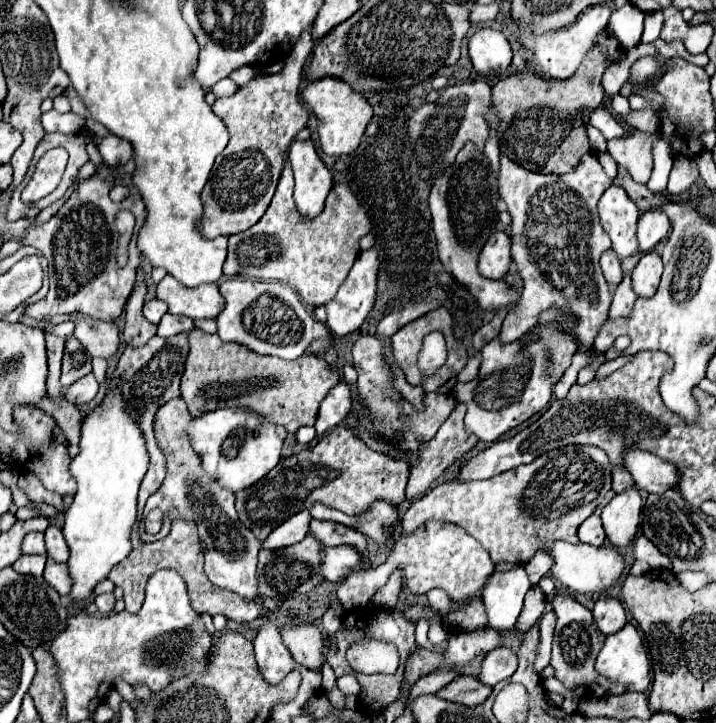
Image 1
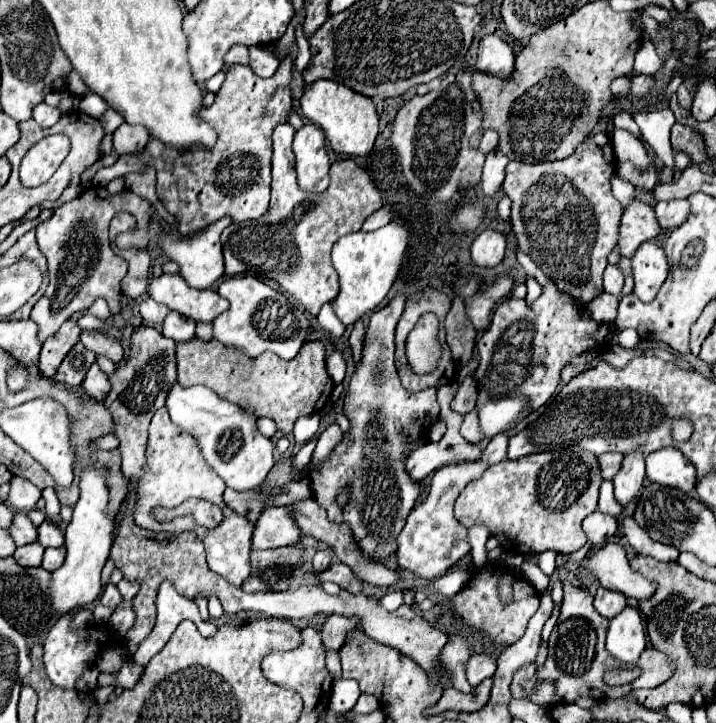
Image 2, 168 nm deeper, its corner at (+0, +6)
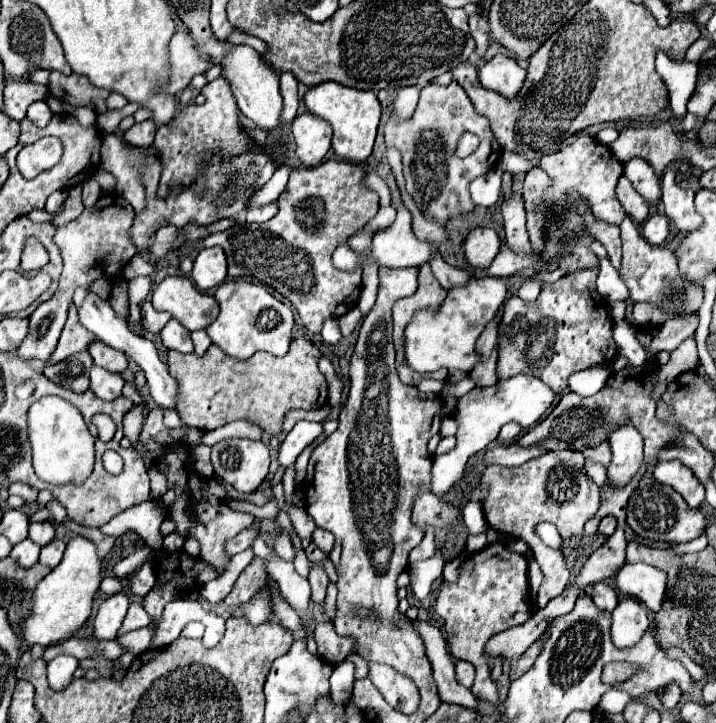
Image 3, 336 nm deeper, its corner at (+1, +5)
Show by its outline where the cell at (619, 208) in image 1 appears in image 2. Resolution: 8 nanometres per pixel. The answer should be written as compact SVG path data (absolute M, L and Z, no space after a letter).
M634 200L628 208L624 208L624 214L622 214L620 240L618 240L620 254L624 254L626 258L632 258L638 244L656 238L660 232L662 230L654 216L652 206L640 200Z

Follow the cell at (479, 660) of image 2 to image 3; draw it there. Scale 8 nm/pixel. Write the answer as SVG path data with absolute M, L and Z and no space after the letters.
M457 661L455 663L455 671L457 671L457 679L461 685L465 685L467 689L471 689L473 685L473 677L475 677L475 667L467 661Z

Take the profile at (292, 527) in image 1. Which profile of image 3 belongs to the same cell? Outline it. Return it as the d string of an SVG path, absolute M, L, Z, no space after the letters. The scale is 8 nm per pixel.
M249 527L249 529L241 531L235 539L231 539L227 543L227 553L235 555L235 553L241 553L241 551L249 549L257 537L259 537L259 529L255 529L255 527Z

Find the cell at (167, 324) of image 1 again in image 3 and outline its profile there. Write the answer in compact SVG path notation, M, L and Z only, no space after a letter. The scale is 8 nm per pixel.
M171 319L159 335L161 335L163 345L167 349L175 349L175 351L181 351L181 353L191 353L193 351L191 333L177 319Z

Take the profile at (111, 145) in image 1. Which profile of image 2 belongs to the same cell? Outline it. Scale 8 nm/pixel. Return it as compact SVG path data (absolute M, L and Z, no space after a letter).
M122 124L114 132L114 150L116 154L134 154L142 152L150 140L150 132L144 126L132 126L132 124Z

